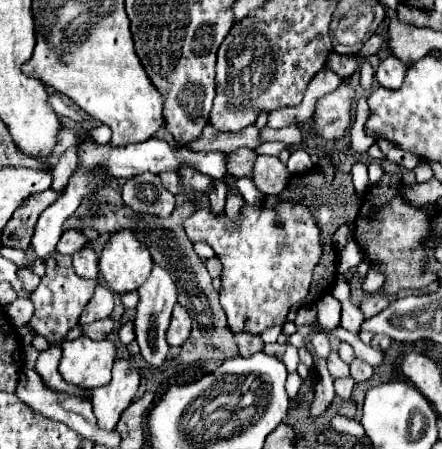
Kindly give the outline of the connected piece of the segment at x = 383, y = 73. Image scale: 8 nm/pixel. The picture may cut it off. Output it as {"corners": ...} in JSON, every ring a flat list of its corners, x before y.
{"corners":[[388,55,380,61,380,65,376,69,376,79,386,89,398,89,404,81,406,69,408,69,408,65,402,63,396,55]]}

